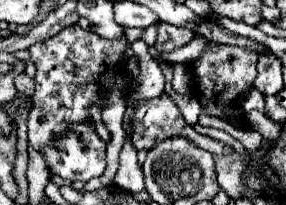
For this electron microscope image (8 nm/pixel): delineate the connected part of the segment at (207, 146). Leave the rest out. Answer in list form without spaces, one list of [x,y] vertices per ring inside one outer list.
[[[163,92],[159,98],[153,98],[153,100],[149,100],[149,102],[137,102],[137,104],[135,104],[133,146],[135,146],[137,150],[151,150],[151,148],[155,148],[159,142],[163,142],[163,140],[167,140],[167,138],[171,138],[171,136],[179,136],[179,134],[191,138],[191,142],[195,142],[199,148],[203,148],[203,150],[207,150],[207,152],[211,152],[211,154],[223,156],[223,154],[231,154],[231,152],[233,152],[233,148],[231,148],[229,144],[223,144],[223,142],[219,142],[219,140],[213,140],[213,138],[209,138],[209,136],[203,136],[203,134],[195,132],[195,128],[191,128],[191,126],[183,120],[179,108],[175,106],[175,102],[173,102],[165,92]]]

